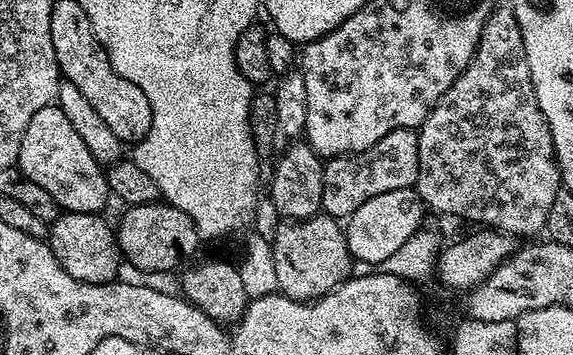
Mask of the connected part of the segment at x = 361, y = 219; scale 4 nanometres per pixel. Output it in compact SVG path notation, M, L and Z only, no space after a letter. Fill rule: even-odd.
M414 188L388 190L388 194L376 194L376 198L368 198L368 202L364 202L364 206L352 213L344 224L346 245L351 257L355 261L363 260L366 266L384 261L423 227L422 212L424 205Z

